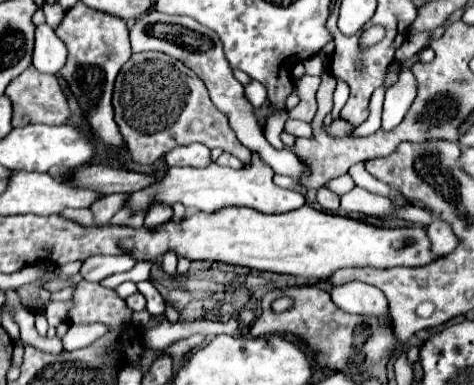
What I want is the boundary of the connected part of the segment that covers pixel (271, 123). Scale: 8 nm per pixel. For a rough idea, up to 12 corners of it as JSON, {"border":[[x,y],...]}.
{"border":[[286,109],[268,117],[264,135],[272,147],[282,149],[280,133],[284,129]]}

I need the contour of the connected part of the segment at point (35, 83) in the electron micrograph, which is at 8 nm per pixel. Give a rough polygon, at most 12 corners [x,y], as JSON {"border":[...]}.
{"border":[[32,65],[12,93],[12,125],[62,125],[68,103],[56,75]]}

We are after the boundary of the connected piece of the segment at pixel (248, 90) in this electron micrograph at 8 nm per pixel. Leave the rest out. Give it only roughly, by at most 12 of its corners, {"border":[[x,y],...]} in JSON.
{"border":[[258,81],[244,87],[248,103],[254,109],[266,101],[266,89]]}

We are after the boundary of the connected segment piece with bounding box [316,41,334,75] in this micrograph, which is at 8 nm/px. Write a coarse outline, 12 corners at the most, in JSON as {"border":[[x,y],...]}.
{"border":[[328,41],[316,55],[324,61],[324,71],[332,75],[330,57],[334,41]]}

